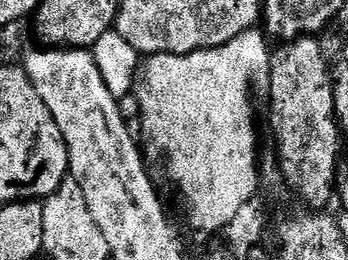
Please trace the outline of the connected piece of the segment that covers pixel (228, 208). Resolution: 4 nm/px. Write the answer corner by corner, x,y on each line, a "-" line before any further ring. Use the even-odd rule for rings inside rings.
254,27
249,32
238,34
238,38
226,42
221,48
207,48
201,52
191,52
185,56
159,52
157,56
147,57
143,61
142,71
138,76
140,124
144,127
145,134
152,139
153,146
164,155
164,160
168,163
168,176
176,183
176,188
180,191
181,198
184,199
184,212
188,215
188,222
200,232
216,232
219,228
220,231
227,229
238,210
249,199
257,195
256,187
259,186
260,180
262,181
262,172
258,167
258,160
256,164
256,120
252,117
252,84
263,85
268,79
270,47
268,48
267,42
269,43
265,33
259,27

